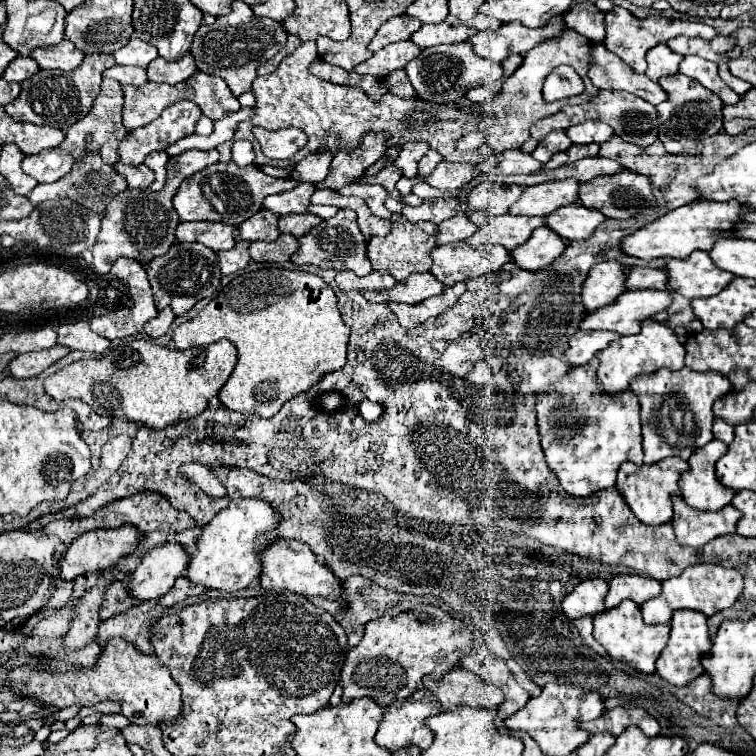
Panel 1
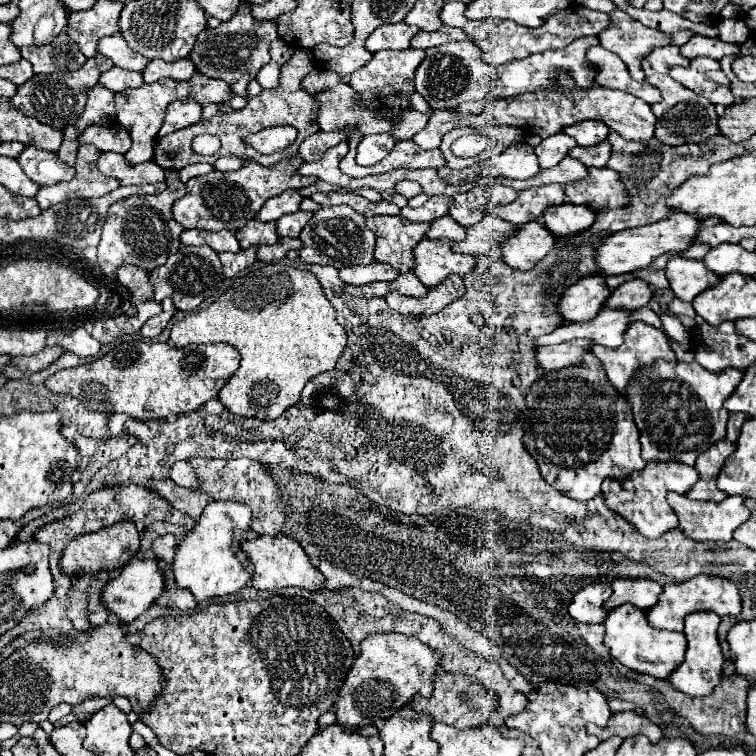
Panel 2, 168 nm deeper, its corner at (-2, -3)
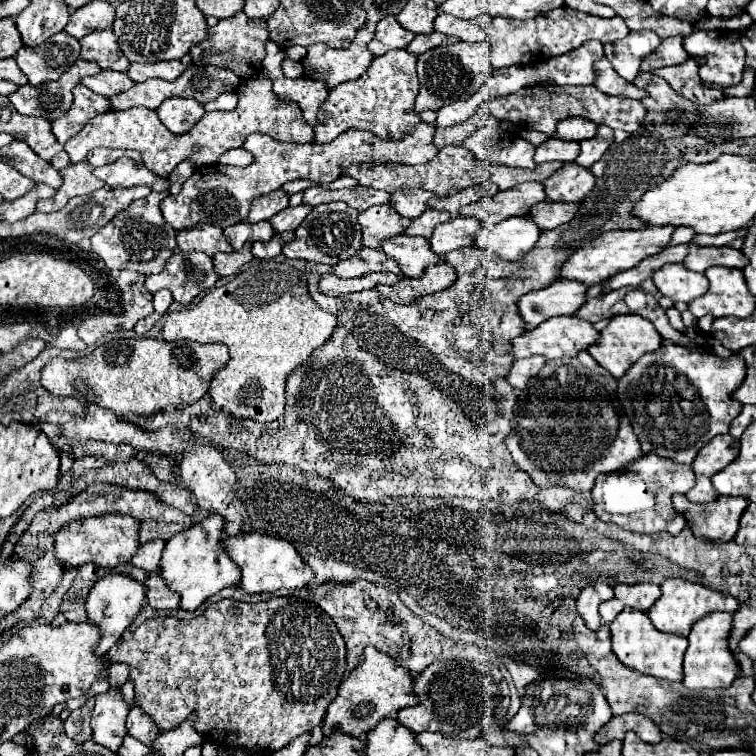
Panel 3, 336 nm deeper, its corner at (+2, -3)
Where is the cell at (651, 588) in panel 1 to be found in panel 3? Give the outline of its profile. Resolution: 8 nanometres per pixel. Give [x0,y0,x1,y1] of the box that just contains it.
[600,583,660,625]

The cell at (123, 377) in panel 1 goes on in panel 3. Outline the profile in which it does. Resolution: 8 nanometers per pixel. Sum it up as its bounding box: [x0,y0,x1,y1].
[42,339,228,415]

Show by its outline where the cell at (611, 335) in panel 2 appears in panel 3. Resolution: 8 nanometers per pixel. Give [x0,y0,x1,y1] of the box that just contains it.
[510,317,600,359]

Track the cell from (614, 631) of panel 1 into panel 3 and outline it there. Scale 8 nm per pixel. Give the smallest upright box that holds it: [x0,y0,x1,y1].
[610,609,688,681]

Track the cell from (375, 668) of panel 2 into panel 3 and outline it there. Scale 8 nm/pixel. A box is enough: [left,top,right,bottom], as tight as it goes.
[322,647,418,737]

